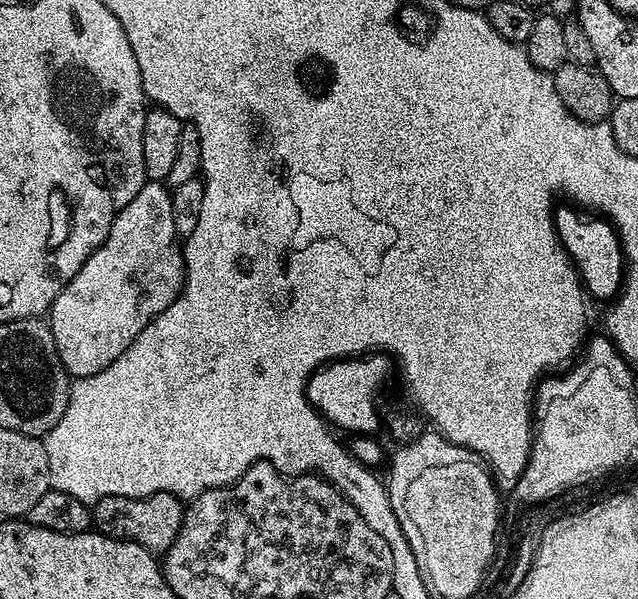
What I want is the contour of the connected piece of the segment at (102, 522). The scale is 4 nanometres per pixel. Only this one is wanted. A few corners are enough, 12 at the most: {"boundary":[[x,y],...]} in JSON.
{"boundary":[[159,491],[107,495],[91,504],[92,527],[163,556],[185,504]]}

